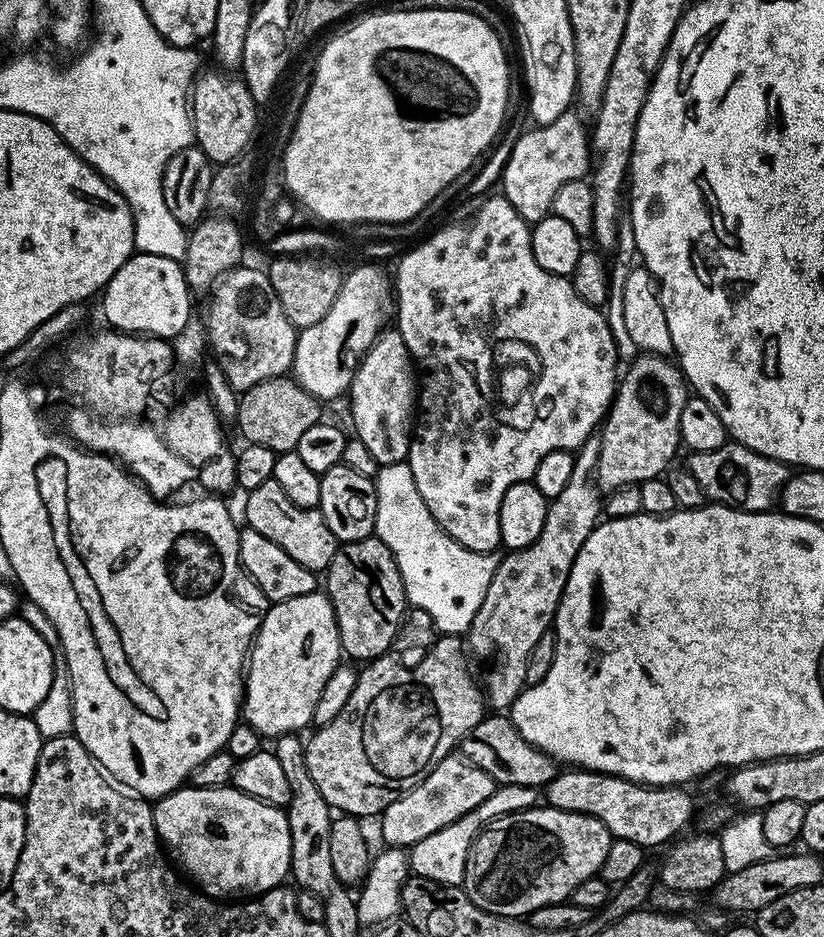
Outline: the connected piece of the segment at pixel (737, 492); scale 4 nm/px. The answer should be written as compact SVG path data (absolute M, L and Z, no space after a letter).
M735 442L718 446L718 450L702 450L701 452L688 452L686 467L690 474L694 474L696 481L702 486L705 497L709 501L724 504L728 508L737 508L743 512L767 512L779 501L780 491L784 488L790 475L789 465L774 458L766 458L754 450Z

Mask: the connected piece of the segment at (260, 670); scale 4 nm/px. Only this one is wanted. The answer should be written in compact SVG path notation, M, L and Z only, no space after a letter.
M323 591L277 600L256 631L246 661L242 716L261 737L299 733L312 724L322 686L342 663L334 606Z

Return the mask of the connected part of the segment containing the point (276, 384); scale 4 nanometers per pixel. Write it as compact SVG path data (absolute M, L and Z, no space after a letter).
M285 374L258 382L258 386L243 389L239 393L239 404L234 424L235 427L240 427L241 434L245 436L243 439L249 444L266 446L278 454L291 452L298 446L298 442L302 439L302 434L306 434L306 430L310 430L310 426L321 423L320 408L322 408L321 401L309 394L295 378Z

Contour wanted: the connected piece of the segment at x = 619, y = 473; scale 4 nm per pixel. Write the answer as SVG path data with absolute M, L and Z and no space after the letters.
M651 354L637 357L625 372L623 369L616 398L602 424L596 483L604 494L627 484L639 486L646 480L663 477L675 461L672 459L676 448L681 447L678 421L682 419L682 406L688 401L690 385L669 357Z

